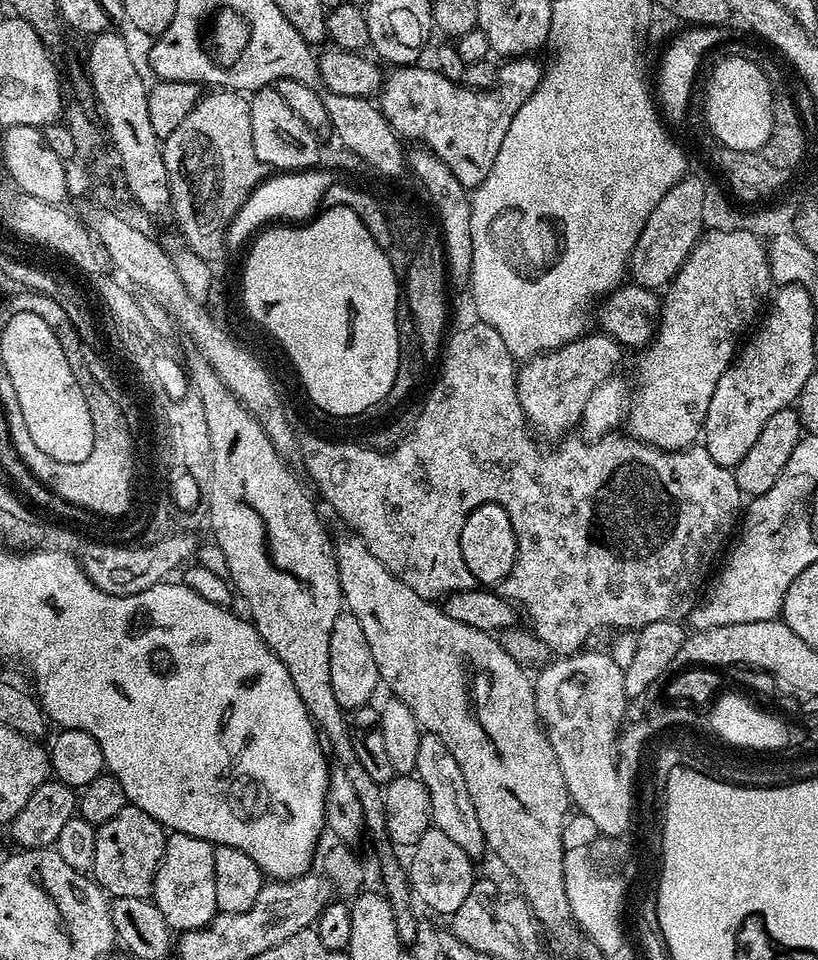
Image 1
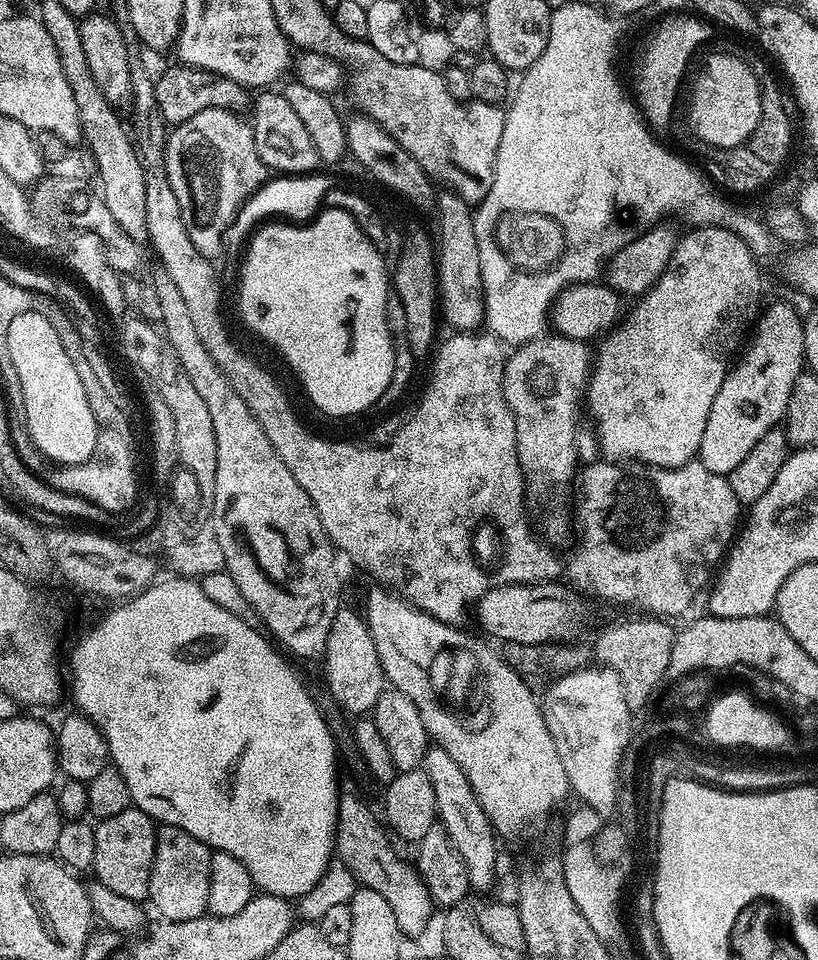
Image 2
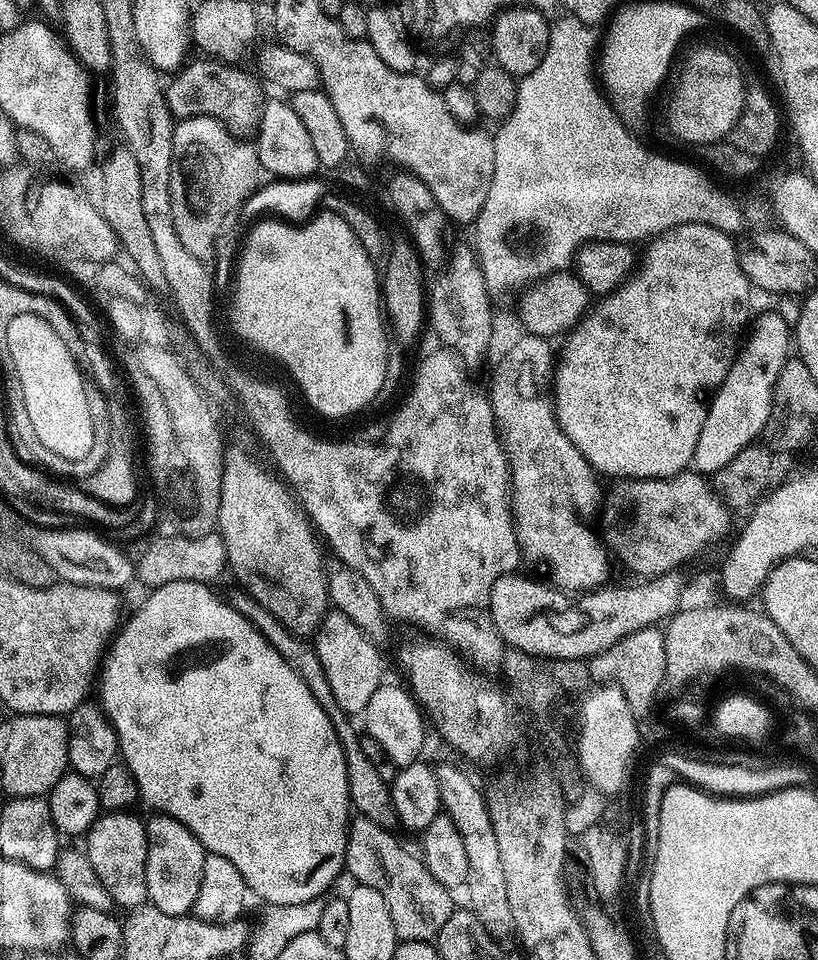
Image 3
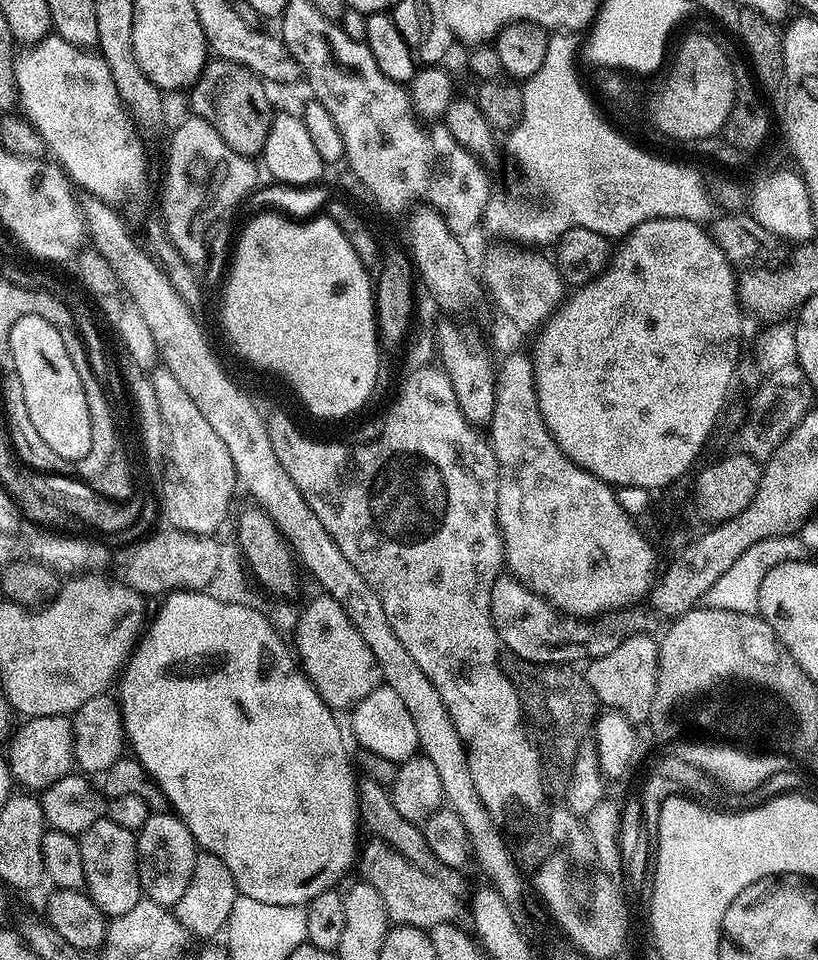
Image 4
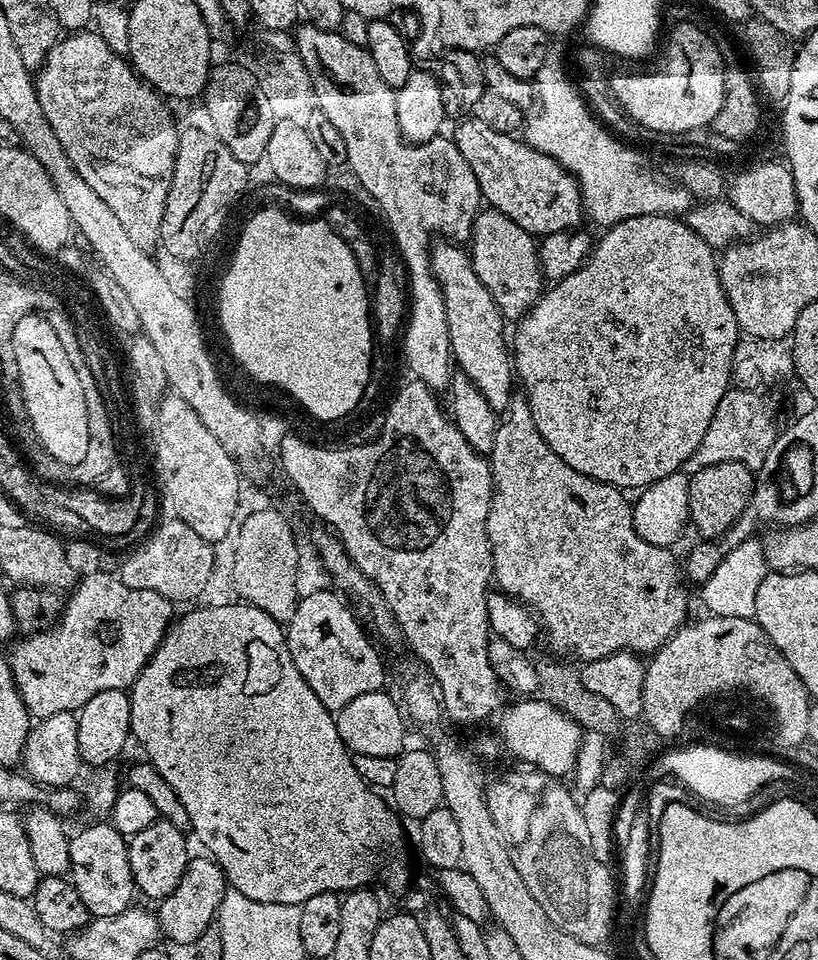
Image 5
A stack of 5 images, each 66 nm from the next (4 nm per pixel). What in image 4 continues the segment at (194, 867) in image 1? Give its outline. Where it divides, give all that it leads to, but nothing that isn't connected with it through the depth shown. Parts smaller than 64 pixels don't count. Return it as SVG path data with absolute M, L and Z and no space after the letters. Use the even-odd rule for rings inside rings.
M156 810L144 820L136 832L136 853L138 854L138 878L141 893L147 899L161 904L163 908L175 909L178 898L186 894L198 855L198 845L190 830L175 812Z

